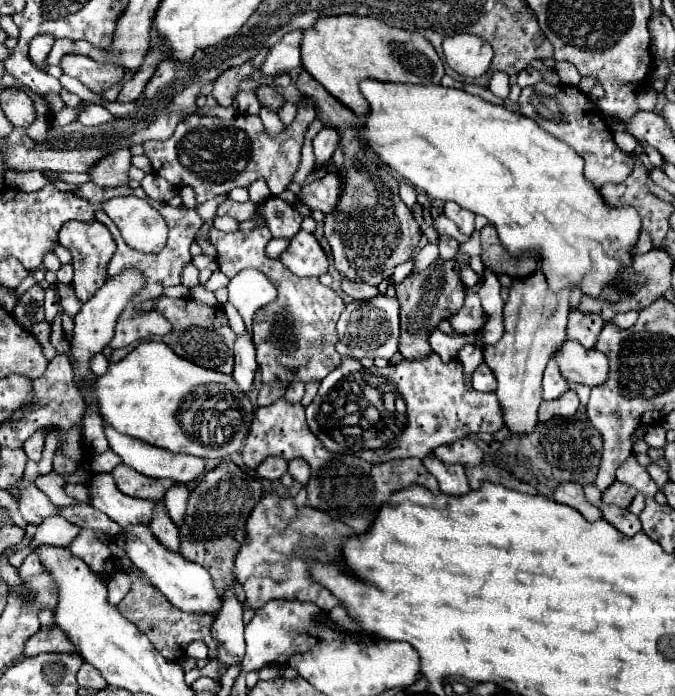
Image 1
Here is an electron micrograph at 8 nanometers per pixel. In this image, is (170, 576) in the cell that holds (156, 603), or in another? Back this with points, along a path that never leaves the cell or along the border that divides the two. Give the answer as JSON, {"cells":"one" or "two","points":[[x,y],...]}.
{"cells":"two","points":[[150,583],[160,590],[170,604],[182,610],[182,612],[208,615],[213,619]]}

